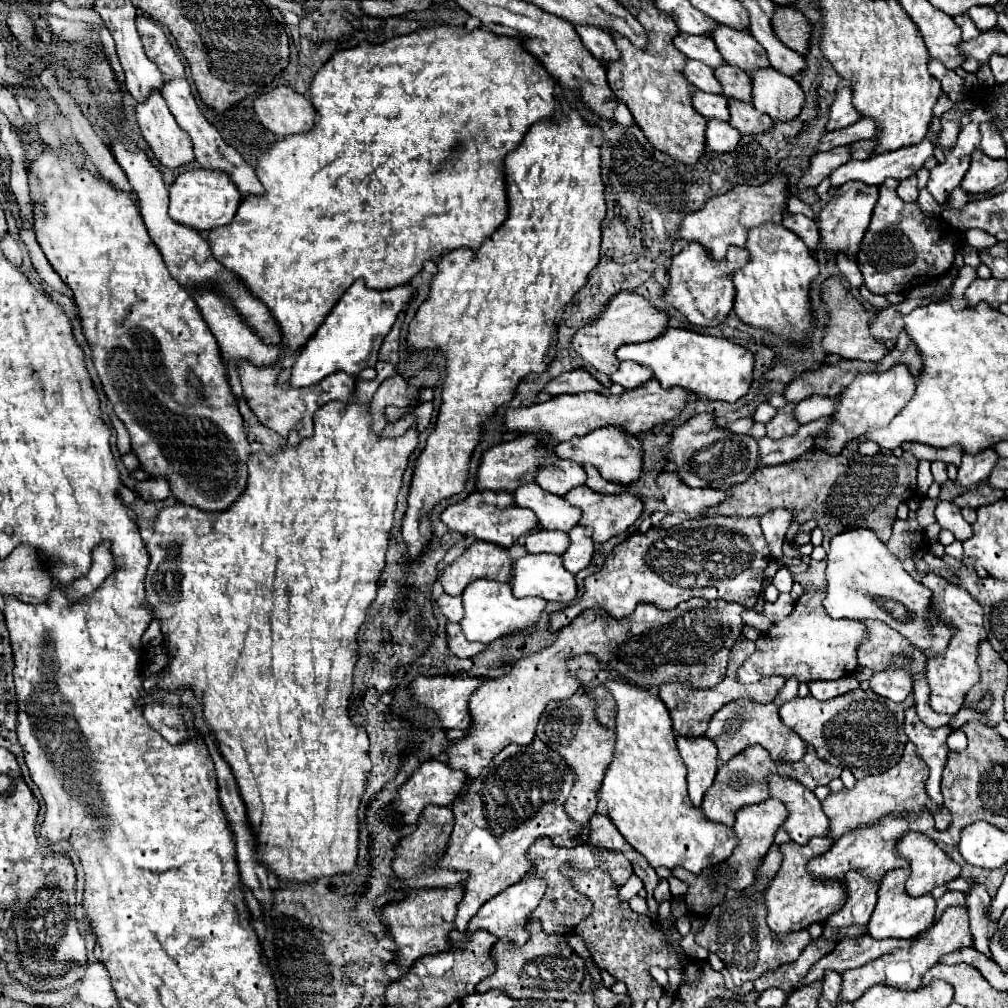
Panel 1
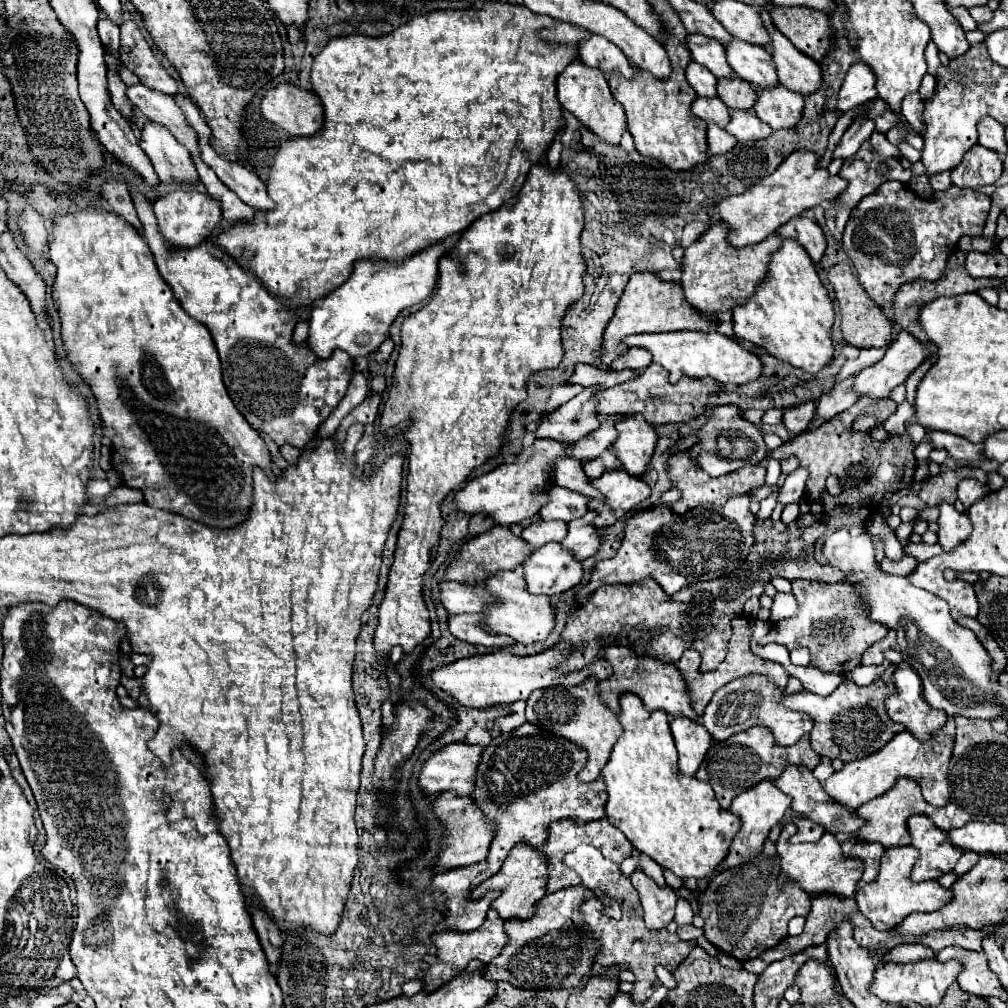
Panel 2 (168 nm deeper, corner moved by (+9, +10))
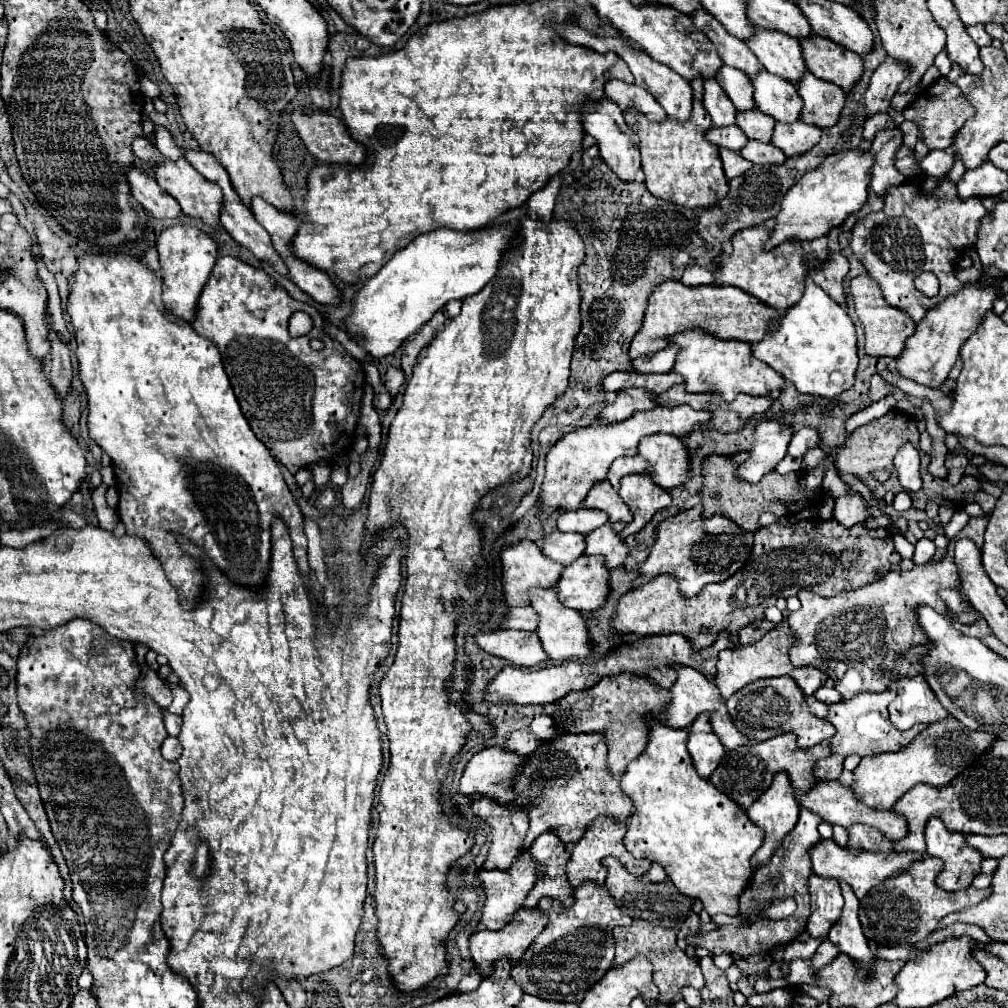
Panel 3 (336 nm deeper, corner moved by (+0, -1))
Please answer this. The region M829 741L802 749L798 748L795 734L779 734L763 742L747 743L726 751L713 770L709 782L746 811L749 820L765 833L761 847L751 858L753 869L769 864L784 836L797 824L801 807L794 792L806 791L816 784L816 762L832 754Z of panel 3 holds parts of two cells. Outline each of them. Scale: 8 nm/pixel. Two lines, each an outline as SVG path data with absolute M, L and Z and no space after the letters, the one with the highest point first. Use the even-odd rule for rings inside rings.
M793 733L779 734L763 742L747 743L731 751L726 751L717 768L713 770L709 782L721 793L738 804L740 809L747 811L755 800L762 796L773 783L775 775L786 772L791 787L796 791L806 791L816 784L816 762L832 754L829 741L823 741L812 748L798 748Z
M779 772L775 775L771 786L769 786L769 788L762 793L762 796L755 800L755 803L751 804L751 807L746 811L749 820L759 826L765 833L761 847L753 854L750 861L753 869L769 864L771 857L773 857L773 854L777 851L777 847L782 844L784 836L797 824L801 807L796 801L795 791L796 790L791 787L788 774L786 772Z

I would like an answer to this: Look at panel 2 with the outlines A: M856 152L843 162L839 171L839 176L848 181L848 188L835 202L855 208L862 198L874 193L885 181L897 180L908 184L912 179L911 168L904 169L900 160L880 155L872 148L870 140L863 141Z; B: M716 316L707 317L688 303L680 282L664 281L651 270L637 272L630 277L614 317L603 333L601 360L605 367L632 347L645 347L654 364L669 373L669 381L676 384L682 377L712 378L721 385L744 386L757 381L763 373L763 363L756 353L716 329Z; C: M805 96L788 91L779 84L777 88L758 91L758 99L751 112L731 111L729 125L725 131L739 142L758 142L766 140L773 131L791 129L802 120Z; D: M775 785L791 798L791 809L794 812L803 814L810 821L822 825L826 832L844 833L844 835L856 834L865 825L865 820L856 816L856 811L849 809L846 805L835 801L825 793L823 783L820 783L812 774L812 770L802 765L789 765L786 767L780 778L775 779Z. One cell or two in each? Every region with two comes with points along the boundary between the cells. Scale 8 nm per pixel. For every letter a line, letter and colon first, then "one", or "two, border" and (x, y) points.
A: one
B: two, border (715, 331), (682, 329), (640, 332), (630, 334), (624, 339), (625, 344), (629, 347)
C: two, border (752, 110), (760, 120), (764, 121), (773, 130)
D: one

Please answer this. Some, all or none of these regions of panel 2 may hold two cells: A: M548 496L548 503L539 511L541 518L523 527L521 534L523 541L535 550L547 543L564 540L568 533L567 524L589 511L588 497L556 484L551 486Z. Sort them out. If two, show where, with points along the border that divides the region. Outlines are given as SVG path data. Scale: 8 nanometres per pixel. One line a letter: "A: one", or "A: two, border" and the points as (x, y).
A: two, border (541, 518), (545, 520), (559, 519), (563, 520), (566, 524)

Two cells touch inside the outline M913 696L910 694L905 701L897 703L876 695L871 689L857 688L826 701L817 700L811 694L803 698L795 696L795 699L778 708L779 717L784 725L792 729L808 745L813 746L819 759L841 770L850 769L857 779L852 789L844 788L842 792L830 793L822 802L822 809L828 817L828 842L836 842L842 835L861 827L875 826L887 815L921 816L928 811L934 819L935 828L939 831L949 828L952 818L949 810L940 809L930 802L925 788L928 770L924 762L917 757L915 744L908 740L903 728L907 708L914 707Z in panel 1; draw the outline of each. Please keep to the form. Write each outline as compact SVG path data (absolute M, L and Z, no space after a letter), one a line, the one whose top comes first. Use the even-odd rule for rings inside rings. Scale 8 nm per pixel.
M857 688L826 701L817 700L811 694L803 698L795 696L795 699L787 701L778 708L778 713L785 726L792 729L808 745L813 746L819 759L837 766L841 770L850 769L859 780L862 777L891 770L902 759L908 740L903 724L907 708L914 707L913 696L910 694L905 701L897 703L881 697L881 695L876 695L871 689Z
M907 740L902 759L891 770L862 777L856 781L852 789L844 788L842 792L830 793L823 800L822 809L828 817L828 842L836 842L842 835L859 830L861 827L875 826L887 815L921 816L922 813L928 811L934 819L935 828L939 831L948 829L952 817L948 809L940 809L930 802L925 788L927 776L928 770L924 762L917 757L915 744Z

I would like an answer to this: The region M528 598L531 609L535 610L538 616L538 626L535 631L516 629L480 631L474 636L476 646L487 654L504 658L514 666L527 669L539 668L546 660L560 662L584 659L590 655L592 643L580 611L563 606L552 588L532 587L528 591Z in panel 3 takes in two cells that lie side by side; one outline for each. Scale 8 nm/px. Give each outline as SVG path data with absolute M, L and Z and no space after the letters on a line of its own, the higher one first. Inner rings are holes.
M532 587L528 591L528 598L531 609L535 610L538 616L538 626L534 632L539 637L541 647L547 653L548 660L553 662L577 660L590 655L592 643L580 611L563 606L552 588Z
M491 630L480 631L474 636L480 650L497 658L527 669L539 668L548 660L541 641L534 631Z

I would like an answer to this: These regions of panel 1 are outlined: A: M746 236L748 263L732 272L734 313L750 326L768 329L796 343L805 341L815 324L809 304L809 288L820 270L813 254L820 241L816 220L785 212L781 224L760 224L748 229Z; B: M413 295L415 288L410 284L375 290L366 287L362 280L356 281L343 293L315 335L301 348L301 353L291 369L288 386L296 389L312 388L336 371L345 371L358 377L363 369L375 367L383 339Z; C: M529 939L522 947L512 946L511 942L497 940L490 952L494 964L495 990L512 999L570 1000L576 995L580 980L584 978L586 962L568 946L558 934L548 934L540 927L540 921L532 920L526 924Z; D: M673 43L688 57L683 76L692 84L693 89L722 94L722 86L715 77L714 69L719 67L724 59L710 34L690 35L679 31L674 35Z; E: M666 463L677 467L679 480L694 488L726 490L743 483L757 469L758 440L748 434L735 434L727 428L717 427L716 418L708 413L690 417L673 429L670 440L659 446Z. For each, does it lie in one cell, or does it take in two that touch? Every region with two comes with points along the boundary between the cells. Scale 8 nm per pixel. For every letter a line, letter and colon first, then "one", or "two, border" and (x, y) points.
A: two, border (780, 224), (790, 228), (813, 252)
B: one
C: one
D: two, border (688, 60), (696, 59), (704, 62), (713, 70)
E: one

